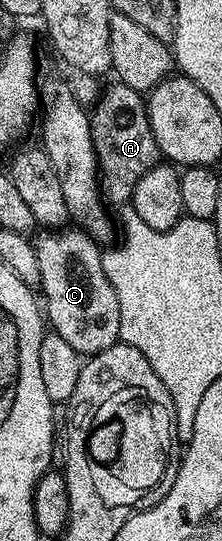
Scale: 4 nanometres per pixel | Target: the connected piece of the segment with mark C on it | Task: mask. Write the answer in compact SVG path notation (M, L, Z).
M56 228L41 234L44 235L37 237L34 245L40 273L39 289L44 290L42 302L51 333L66 340L81 356L110 348L120 337L120 313L114 284L106 280L102 268L101 243L79 228Z

